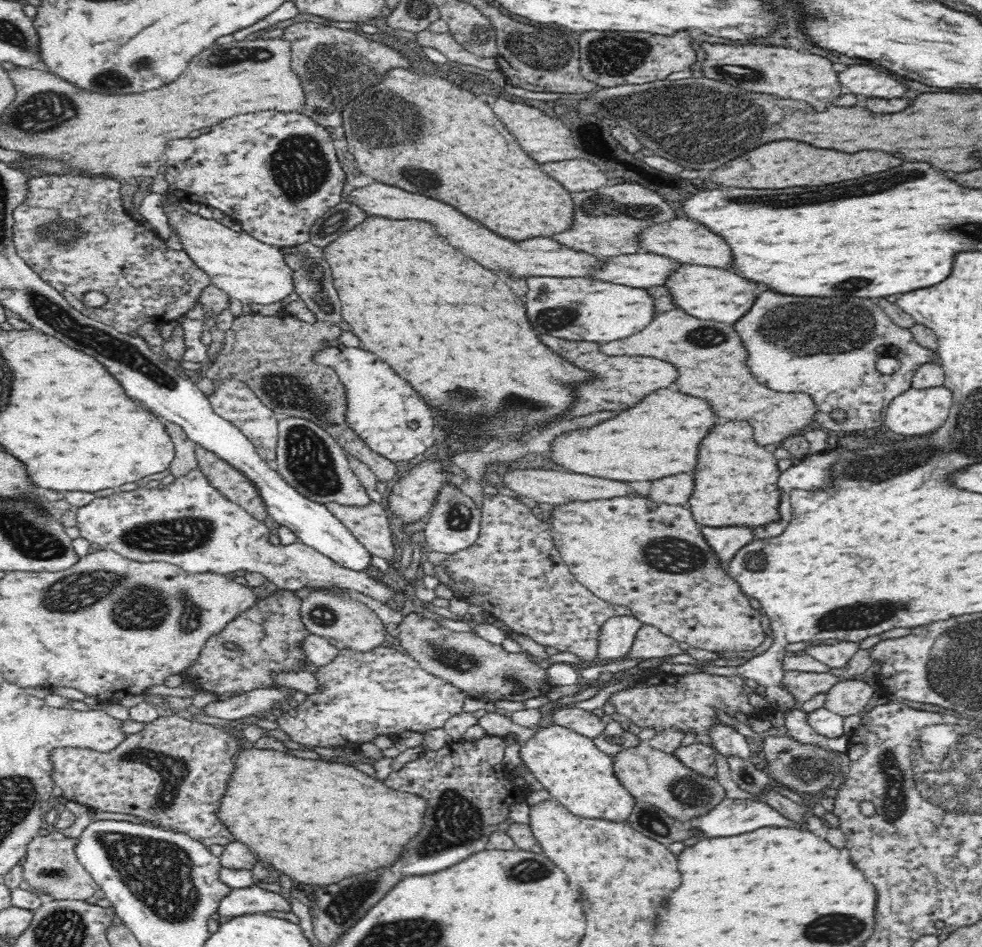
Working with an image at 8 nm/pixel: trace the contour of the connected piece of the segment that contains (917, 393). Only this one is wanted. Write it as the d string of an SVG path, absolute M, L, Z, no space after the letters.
M943 386L926 390L911 388L907 393L896 397L884 410L885 426L888 426L889 434L894 436L930 437L938 432L939 428L947 421L952 403L952 393Z

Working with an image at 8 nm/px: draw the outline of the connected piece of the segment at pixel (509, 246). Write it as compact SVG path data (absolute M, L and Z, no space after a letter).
M374 181L372 184L361 188L355 188L344 199L350 206L356 206L357 210L368 215L392 218L392 220L426 220L436 224L438 232L462 254L468 258L476 260L484 268L490 270L502 270L522 277L554 277L570 278L584 277L588 275L588 270L596 266L597 259L590 258L588 254L578 254L574 250L560 248L557 242L552 242L550 238L528 238L528 240L510 240L504 236L498 236L496 232L488 230L480 220L468 218L464 212L456 210L454 206L448 206L440 200L422 196L422 194L412 194L408 190L403 190L398 186L390 186L388 183Z

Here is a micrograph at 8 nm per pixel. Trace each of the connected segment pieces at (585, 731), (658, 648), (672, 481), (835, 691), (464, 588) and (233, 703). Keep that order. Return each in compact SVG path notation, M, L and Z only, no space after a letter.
M568 707L552 710L547 721L590 739L598 737L605 726L605 723L591 711Z
M643 624L637 630L632 646L630 646L625 658L622 658L622 662L626 662L626 660L650 660L650 658L681 654L682 651L677 643L656 627Z
M676 474L670 478L654 480L648 492L648 498L658 504L686 504L692 492L692 476Z
M856 680L840 682L827 693L822 708L843 718L860 715L874 693L874 688L866 682Z
M485 494L480 496L479 502L481 508L481 530L479 531L478 538L468 547L464 547L458 552L452 552L452 554L446 554L446 559L441 562L444 572L448 574L448 578L452 580L450 584L450 592L452 592L454 598L462 600L466 605L480 606L482 612L486 615L500 620L510 628L511 632L517 632L518 634L524 634L524 636L530 636L534 642L542 644L551 649L557 649L562 652L572 652L582 659L584 662L590 662L597 657L596 654L596 636L598 636L598 630L600 626L613 616L628 616L632 614L632 610L622 605L613 605L609 602L602 601L596 595L592 594L585 586L582 586L576 577L568 570L568 567L564 564L564 561L560 558L556 547L552 544L550 539L550 533L548 530L548 522L538 519L531 511L531 508L524 505L518 498L506 496L504 494Z
M266 687L246 691L243 695L233 697L221 702L210 702L202 710L204 715L224 720L245 719L254 716L257 712L264 712L267 716L269 710L276 705L276 701L290 700L291 690L279 691Z

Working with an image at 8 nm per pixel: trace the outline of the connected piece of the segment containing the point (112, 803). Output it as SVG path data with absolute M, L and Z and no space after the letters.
M178 715L156 718L144 723L135 734L126 735L124 740L110 751L68 747L56 750L52 756L52 783L63 790L63 796L88 808L109 813L124 814L138 818L138 825L150 825L157 829L182 833L200 841L204 846L226 846L234 838L216 821L213 814L216 798L224 794L224 782L232 772L234 760L240 752L237 738L217 727Z

